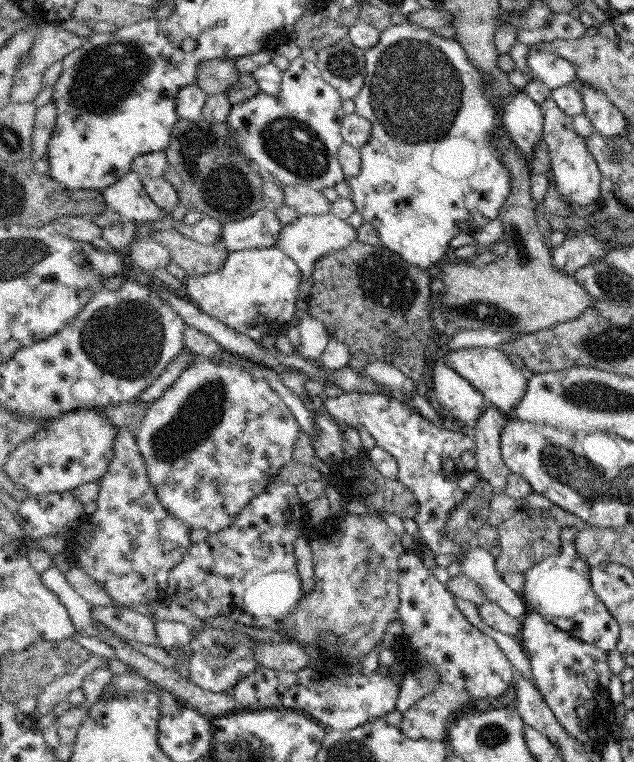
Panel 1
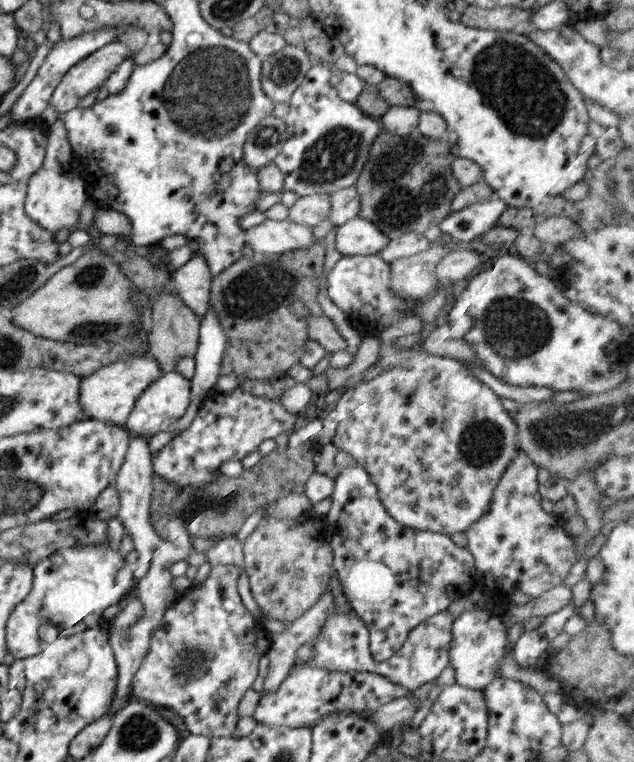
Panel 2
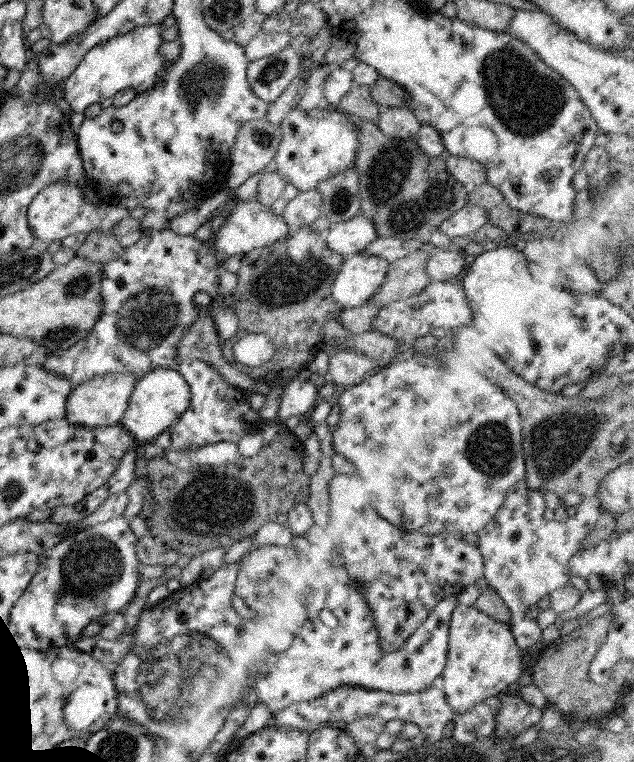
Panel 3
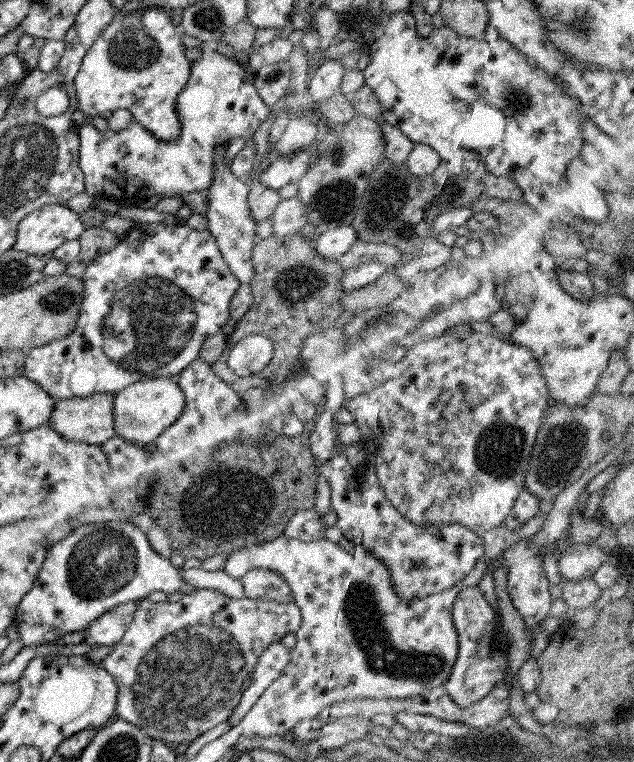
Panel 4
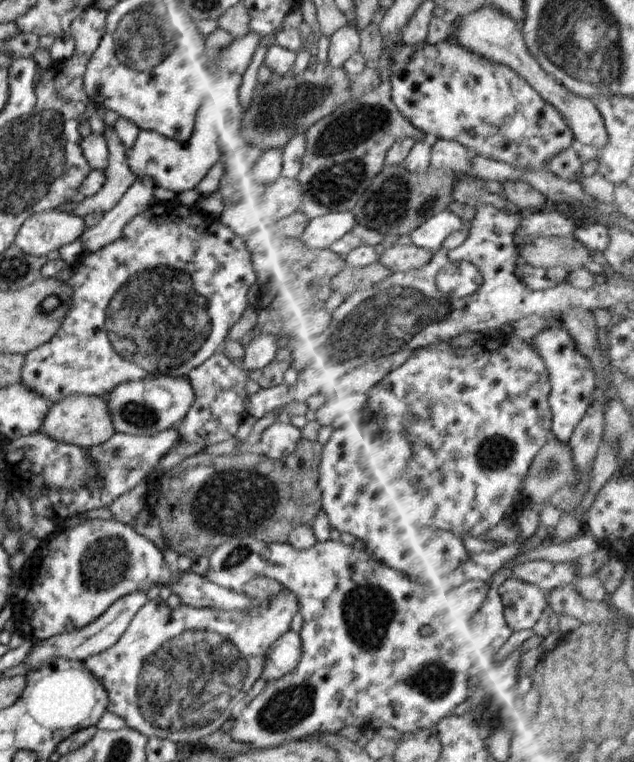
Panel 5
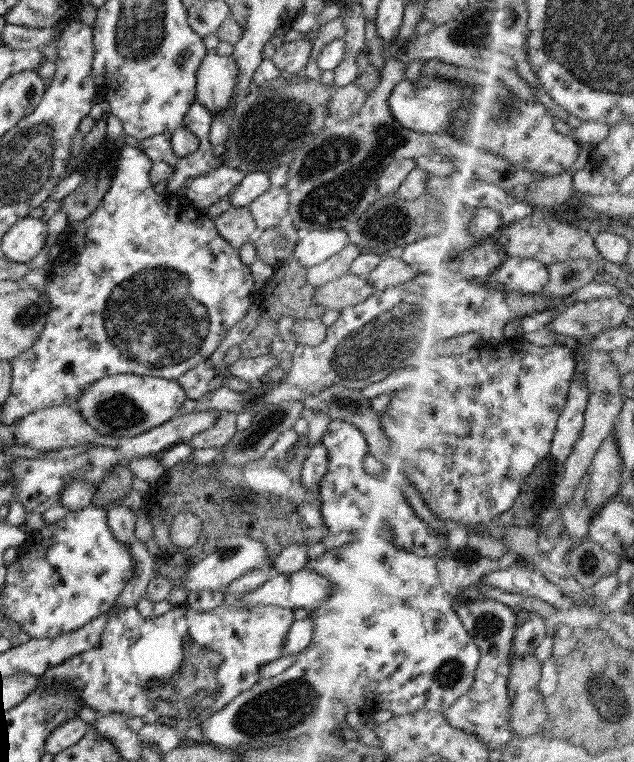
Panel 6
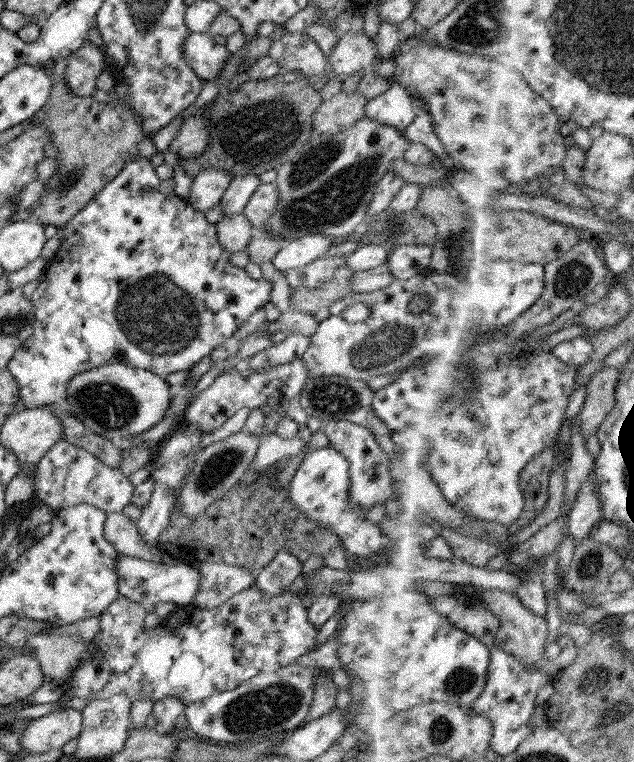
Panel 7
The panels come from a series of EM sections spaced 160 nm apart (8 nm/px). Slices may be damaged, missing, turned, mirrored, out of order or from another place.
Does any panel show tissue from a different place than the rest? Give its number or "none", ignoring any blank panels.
none

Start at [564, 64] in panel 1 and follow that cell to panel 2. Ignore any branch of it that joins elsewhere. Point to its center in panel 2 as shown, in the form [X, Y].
[93, 71]

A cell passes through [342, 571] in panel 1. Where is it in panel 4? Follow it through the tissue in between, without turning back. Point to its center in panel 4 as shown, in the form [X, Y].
[266, 586]

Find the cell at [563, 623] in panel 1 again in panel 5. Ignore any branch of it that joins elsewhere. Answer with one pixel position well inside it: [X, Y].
[78, 572]

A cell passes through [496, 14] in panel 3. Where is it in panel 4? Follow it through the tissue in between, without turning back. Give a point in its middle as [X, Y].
[468, 17]

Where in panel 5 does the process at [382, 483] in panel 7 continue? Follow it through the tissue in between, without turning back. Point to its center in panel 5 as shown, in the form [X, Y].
[355, 505]

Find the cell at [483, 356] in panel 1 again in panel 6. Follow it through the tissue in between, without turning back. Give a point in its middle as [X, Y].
[53, 429]

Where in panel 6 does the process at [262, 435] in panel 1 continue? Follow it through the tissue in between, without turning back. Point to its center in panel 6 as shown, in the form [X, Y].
[470, 428]

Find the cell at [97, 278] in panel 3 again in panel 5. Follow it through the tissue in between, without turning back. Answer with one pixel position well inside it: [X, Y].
[17, 322]

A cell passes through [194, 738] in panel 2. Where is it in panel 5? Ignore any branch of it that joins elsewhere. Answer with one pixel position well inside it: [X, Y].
[284, 656]

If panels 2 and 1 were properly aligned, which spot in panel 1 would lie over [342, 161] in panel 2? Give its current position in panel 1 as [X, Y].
[283, 154]

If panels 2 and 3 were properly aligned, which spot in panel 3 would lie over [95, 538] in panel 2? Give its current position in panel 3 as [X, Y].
[99, 536]

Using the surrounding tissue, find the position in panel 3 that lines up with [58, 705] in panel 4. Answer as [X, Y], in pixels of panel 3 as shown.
[51, 705]

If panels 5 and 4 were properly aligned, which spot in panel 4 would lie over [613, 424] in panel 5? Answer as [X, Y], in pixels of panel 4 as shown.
[623, 419]

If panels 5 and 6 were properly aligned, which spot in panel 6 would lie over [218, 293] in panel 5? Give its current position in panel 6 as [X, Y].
[213, 294]

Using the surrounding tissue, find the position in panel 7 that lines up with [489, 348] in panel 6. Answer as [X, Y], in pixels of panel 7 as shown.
[488, 350]

